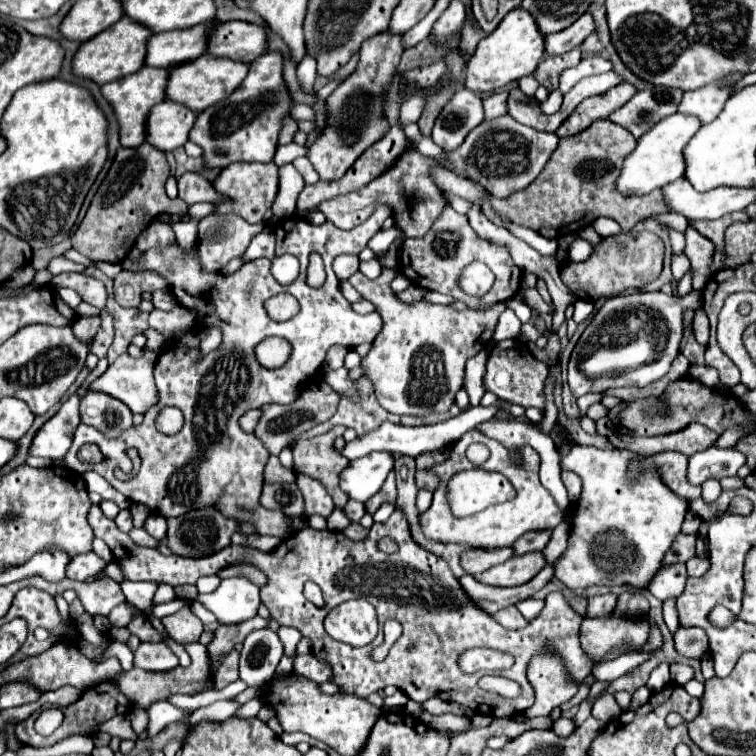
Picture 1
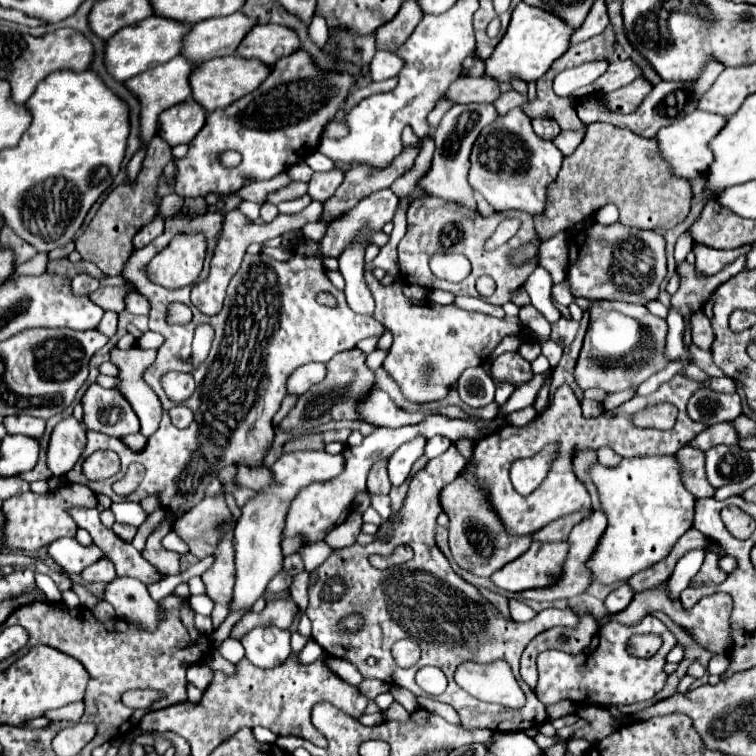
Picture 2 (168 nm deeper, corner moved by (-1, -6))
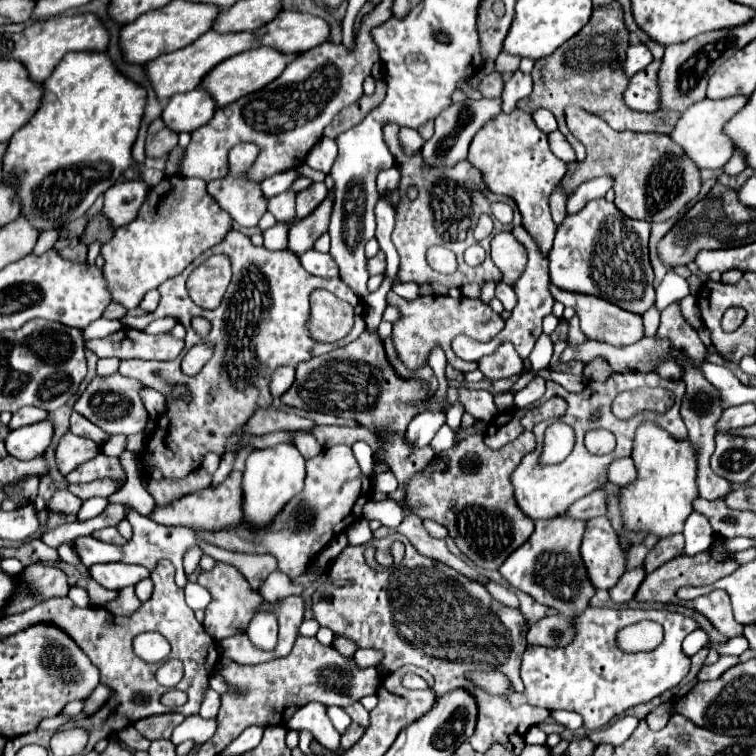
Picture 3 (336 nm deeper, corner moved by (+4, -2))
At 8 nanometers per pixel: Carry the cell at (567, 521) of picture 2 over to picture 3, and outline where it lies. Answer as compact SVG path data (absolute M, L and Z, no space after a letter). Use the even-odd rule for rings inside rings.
M595 490L589 496L577 500L569 510L567 516L577 518L577 520L591 520L595 516L605 516L607 514L607 496L605 490Z

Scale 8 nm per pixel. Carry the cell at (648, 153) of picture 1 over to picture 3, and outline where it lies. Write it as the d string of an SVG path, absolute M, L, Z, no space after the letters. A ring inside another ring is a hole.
M733 96L733 98L725 98L725 100L701 100L697 104L693 104L677 122L675 130L671 132L671 138L689 154L689 158L699 166L699 168L723 168L729 158L733 156L735 148L733 148L733 140L729 140L729 136L725 136L723 126L747 104L749 98L745 96Z

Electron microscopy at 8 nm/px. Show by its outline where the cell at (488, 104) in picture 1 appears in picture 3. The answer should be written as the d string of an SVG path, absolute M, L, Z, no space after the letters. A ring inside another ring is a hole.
M517 70L507 82L505 82L505 88L503 88L503 112L513 112L515 110L515 104L521 100L521 98L527 98L533 90L533 82L531 82L531 74L525 74L521 70Z

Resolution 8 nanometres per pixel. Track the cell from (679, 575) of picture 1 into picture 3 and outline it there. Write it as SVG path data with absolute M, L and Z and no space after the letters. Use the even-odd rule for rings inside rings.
M589 606L589 608L585 608L585 612L581 616L575 616L573 628L575 628L573 642L563 646L563 648L529 646L525 650L523 664L521 664L521 678L525 684L523 700L531 706L547 708L549 712L553 712L553 710L577 712L583 718L583 726L589 730L595 730L595 728L605 726L609 720L623 714L625 710L629 710L637 704L649 702L655 696L663 694L665 690L675 688L689 674L691 658L683 652L681 644L683 644L687 634L691 634L693 630L699 628L699 624L685 614L669 612L669 610L655 610L655 608L619 608L619 610L615 610L615 608L593 608L593 606ZM641 620L653 620L653 622L661 624L665 630L663 642L649 652L623 652L617 646L617 632L621 628L637 624Z

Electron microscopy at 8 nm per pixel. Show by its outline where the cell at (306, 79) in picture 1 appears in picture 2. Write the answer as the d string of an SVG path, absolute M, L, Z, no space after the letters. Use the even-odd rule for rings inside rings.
M314 16L314 18L312 18L312 24L310 24L310 28L308 28L308 36L310 36L310 40L312 40L316 46L324 48L326 42L328 42L328 26L326 26L326 22L324 22L322 18Z

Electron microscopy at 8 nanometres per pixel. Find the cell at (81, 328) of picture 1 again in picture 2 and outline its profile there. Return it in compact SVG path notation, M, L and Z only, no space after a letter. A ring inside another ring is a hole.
M104 312L104 318L98 324L98 332L102 332L108 338L112 338L116 334L116 324L118 324L118 314Z

